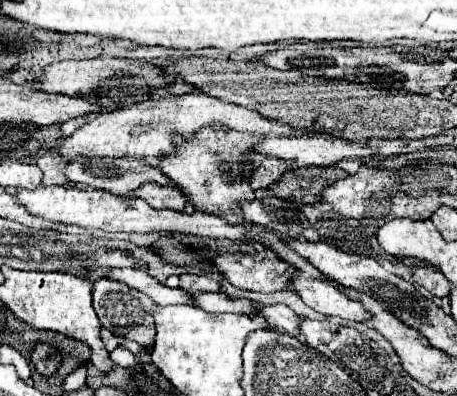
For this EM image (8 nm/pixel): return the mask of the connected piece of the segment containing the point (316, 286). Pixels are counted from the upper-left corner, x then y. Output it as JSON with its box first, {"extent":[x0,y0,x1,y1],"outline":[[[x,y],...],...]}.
{"extent":[290,274,370,322],"outline":[[[296,274],[292,278],[292,282],[290,282],[290,288],[302,298],[304,304],[308,304],[310,308],[314,308],[320,314],[340,316],[340,318],[356,320],[356,322],[362,322],[362,320],[370,318],[368,312],[360,304],[348,300],[330,282],[310,280],[310,278],[302,276],[302,274]]]}

